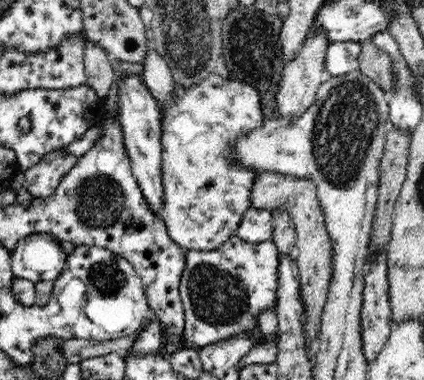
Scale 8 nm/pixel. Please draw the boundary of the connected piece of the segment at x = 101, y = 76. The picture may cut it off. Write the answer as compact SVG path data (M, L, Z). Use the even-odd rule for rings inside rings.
M87 39L84 53L84 68L87 85L95 90L96 95L104 100L113 81L113 68L106 49L97 42Z

